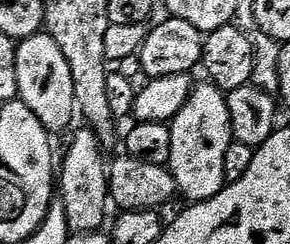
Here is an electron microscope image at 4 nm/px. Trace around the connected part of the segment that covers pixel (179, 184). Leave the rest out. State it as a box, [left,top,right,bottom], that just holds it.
[169,83,233,202]

